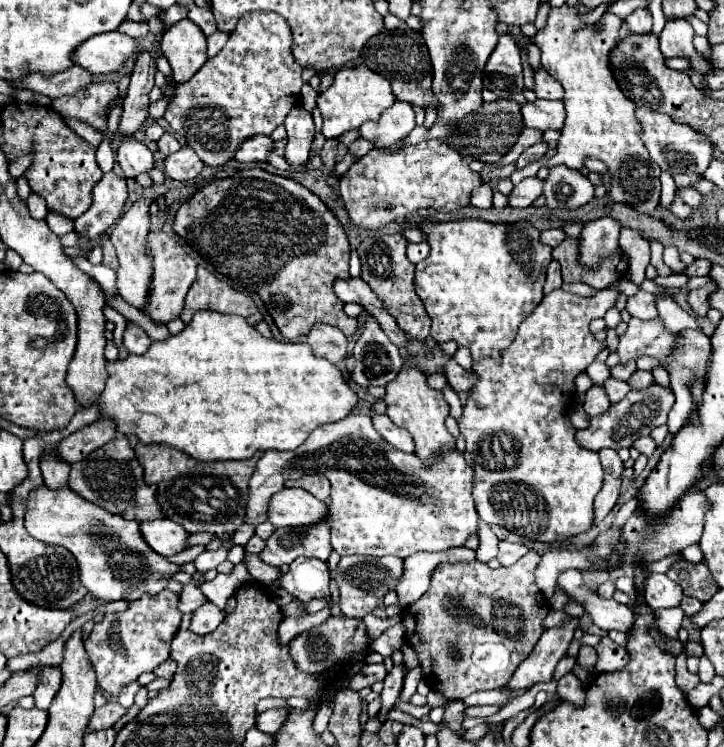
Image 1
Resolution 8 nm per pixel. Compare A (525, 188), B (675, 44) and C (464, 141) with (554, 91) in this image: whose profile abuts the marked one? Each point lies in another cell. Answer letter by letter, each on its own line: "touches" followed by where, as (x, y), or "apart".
A: apart
B: apart
C: apart

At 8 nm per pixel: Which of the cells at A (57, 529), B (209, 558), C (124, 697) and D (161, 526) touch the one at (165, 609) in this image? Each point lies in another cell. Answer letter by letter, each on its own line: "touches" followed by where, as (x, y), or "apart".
A: touches (147, 594)
B: apart
C: touches (126, 684)
D: apart

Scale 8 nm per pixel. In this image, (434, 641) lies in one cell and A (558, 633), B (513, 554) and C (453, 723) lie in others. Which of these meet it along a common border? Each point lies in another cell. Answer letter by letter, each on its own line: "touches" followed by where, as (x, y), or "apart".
A: touches (525, 659)
B: touches (517, 561)
C: touches (455, 699)

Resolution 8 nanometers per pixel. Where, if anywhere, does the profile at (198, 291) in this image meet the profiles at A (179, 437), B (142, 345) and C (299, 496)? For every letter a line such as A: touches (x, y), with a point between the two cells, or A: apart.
A: touches (222, 312)
B: apart
C: apart

